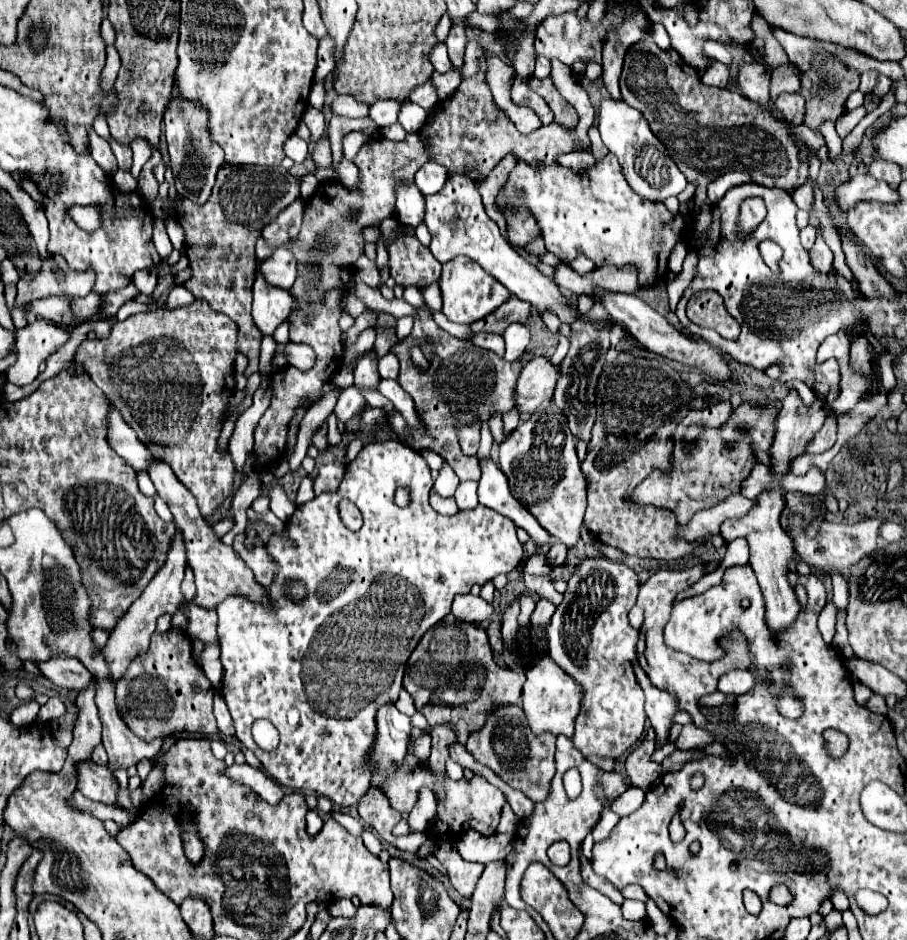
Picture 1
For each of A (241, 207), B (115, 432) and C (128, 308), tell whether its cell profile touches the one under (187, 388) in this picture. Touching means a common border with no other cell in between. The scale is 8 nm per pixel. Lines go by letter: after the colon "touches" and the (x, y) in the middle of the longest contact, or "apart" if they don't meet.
A: touches (223, 314)
B: touches (133, 430)
C: touches (134, 314)

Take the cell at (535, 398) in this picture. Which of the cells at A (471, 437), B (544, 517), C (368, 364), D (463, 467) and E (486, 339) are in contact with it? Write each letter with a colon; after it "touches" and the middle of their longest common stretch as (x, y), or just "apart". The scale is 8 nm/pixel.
A: apart
B: touches (535, 411)
C: apart
D: touches (515, 383)
E: apart

